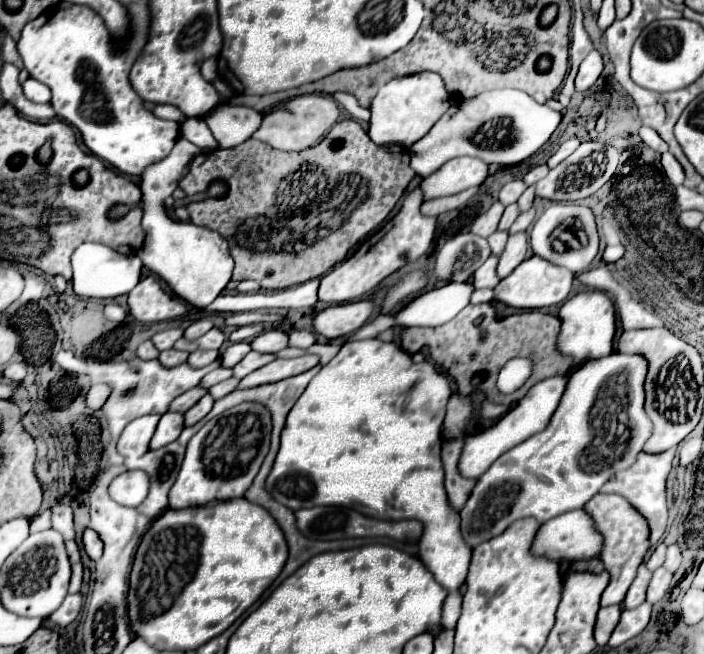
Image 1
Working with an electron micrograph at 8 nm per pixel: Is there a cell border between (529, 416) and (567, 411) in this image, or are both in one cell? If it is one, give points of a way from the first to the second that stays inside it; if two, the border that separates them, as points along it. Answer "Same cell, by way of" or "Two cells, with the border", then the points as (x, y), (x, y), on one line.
Two cells, with the border (510, 451), (516, 445), (532, 437), (532, 435), (541, 433), (546, 429), (552, 415), (554, 415), (562, 400), (569, 381), (568, 375)

